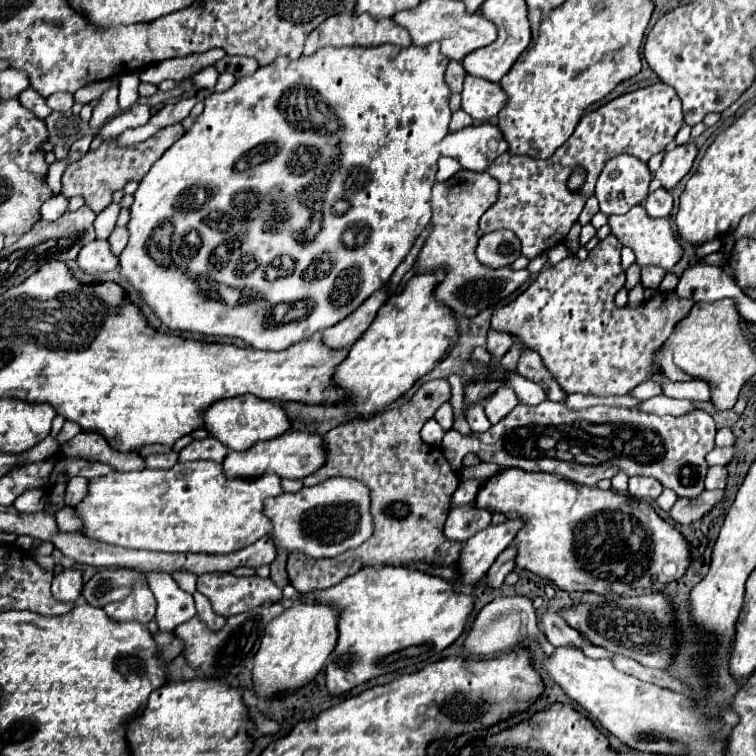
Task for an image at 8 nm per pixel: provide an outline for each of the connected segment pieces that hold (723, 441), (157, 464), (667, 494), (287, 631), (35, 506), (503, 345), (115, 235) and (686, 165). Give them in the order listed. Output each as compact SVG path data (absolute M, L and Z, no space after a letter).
M722 428L716 434L716 446L734 446L736 444L736 436L732 434L730 428Z
M170 452L170 454L150 454L144 458L148 468L172 468L172 464L178 462L178 452Z
M664 490L660 496L658 496L658 500L656 500L656 504L662 508L662 510L670 510L672 506L674 506L674 502L678 500L678 496L672 492L672 490Z
M294 604L276 616L264 632L258 654L254 656L254 688L262 698L272 698L280 690L294 690L308 684L332 654L338 638L340 608L328 604Z
M32 489L21 494L20 498L13 503L13 506L16 506L19 512L32 513L43 510L45 503L44 492L40 489Z
M498 330L488 332L488 346L486 348L496 360L500 360L510 350L512 344L514 344L514 340L508 332L498 332Z
M116 226L114 232L110 234L108 242L110 242L110 246L112 246L112 252L114 252L116 256L120 256L120 252L124 250L124 246L126 246L126 242L128 242L128 230Z
M692 140L668 150L664 154L664 162L662 162L660 170L654 174L654 178L658 178L666 190L672 190L690 172L696 154L698 154L698 148Z

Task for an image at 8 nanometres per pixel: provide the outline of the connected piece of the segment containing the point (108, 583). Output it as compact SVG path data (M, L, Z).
M98 570L82 588L82 598L96 608L102 608L108 602L116 602L128 596L132 584L144 574L138 570Z

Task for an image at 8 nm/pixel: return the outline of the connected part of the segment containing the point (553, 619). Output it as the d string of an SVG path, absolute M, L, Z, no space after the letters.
M546 612L544 618L542 618L542 632L546 634L548 642L554 646L554 648L560 648L560 646L572 646L572 648L578 648L584 652L584 656L588 658L608 658L612 660L612 654L604 648L596 648L588 642L582 640L582 636L578 636L576 630L568 628L564 624L564 620L560 620L560 616L556 612Z

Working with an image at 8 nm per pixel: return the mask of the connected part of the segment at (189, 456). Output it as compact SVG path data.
M206 438L206 440L194 440L190 446L186 446L180 452L180 462L190 462L190 460L214 460L222 462L228 454L228 448L216 440L216 438Z

